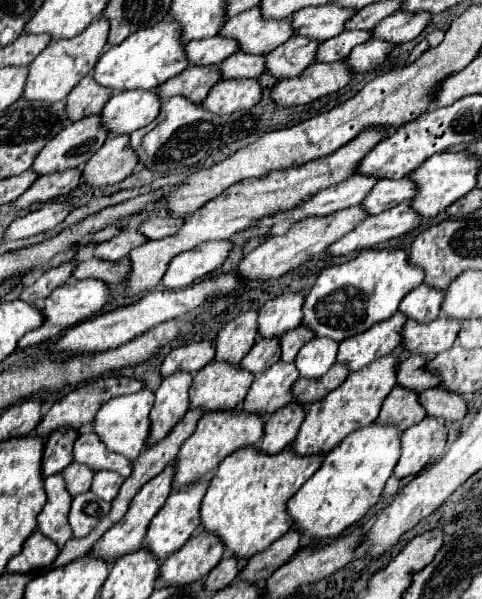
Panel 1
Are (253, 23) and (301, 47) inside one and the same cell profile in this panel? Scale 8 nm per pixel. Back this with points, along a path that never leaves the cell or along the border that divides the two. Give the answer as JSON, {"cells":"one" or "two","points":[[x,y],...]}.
{"cells":"two","points":[[265,57],[268,55],[268,52],[284,44],[293,35]]}

